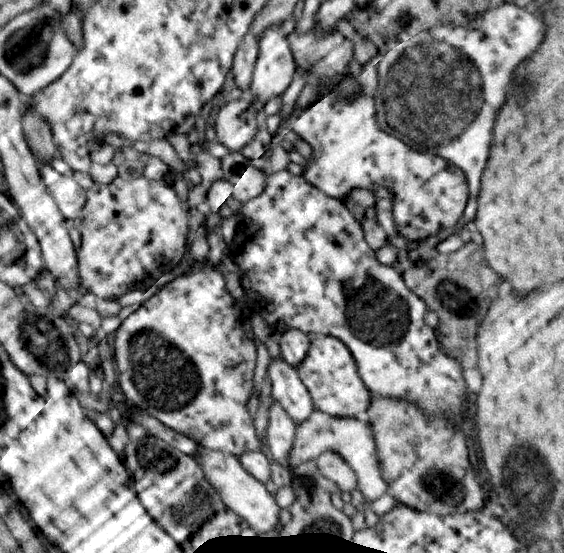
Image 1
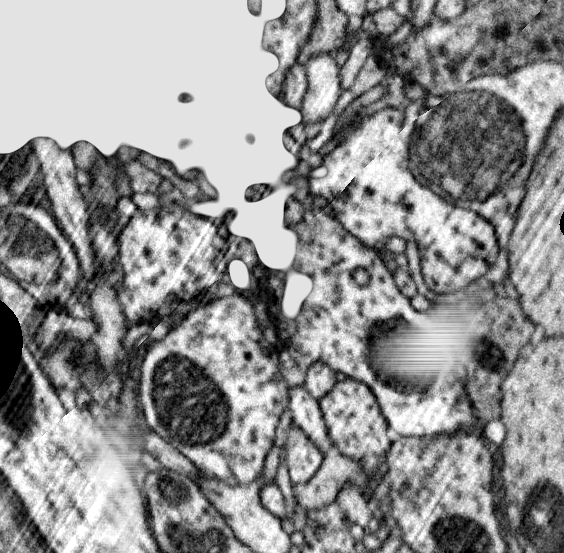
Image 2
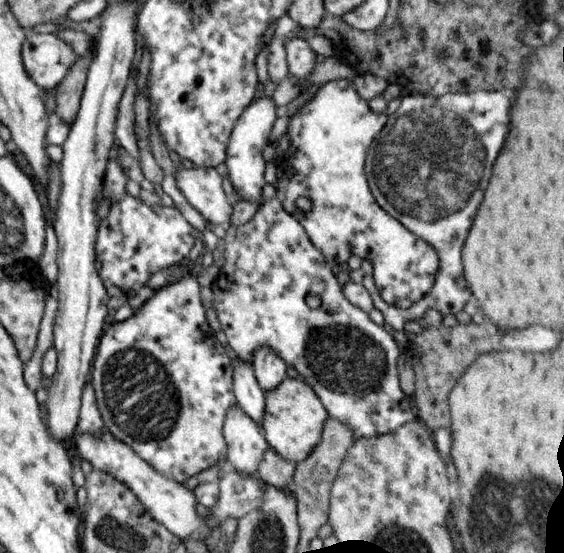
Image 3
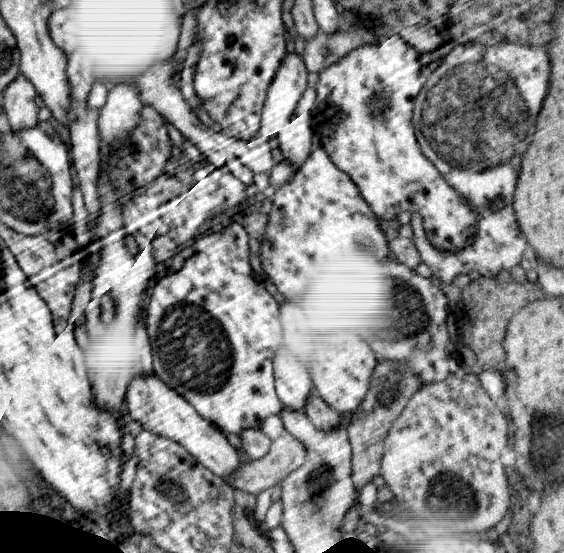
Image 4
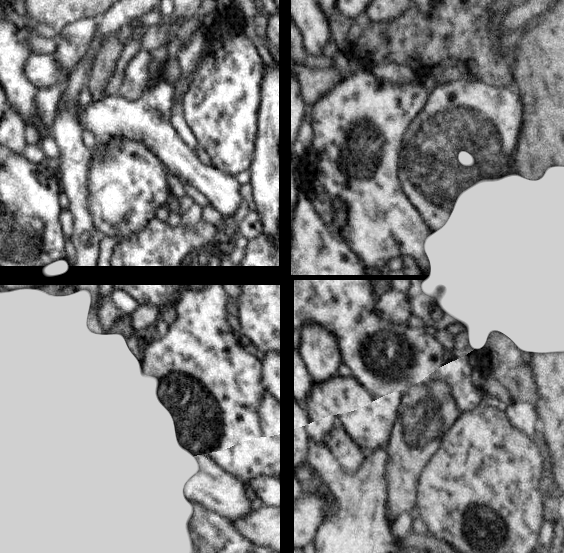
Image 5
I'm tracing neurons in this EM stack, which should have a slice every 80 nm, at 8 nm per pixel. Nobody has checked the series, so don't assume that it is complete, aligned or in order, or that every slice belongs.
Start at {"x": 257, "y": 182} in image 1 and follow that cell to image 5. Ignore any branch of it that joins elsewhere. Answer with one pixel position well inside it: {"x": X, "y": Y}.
{"x": 148, "y": 120}

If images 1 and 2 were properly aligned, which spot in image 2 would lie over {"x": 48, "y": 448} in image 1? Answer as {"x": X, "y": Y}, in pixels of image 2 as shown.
{"x": 67, "y": 476}

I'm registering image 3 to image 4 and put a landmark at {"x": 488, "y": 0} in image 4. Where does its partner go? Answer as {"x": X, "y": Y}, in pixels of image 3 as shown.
{"x": 442, "y": 48}

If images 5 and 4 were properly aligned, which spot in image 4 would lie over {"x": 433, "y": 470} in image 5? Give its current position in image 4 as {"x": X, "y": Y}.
{"x": 404, "y": 433}

